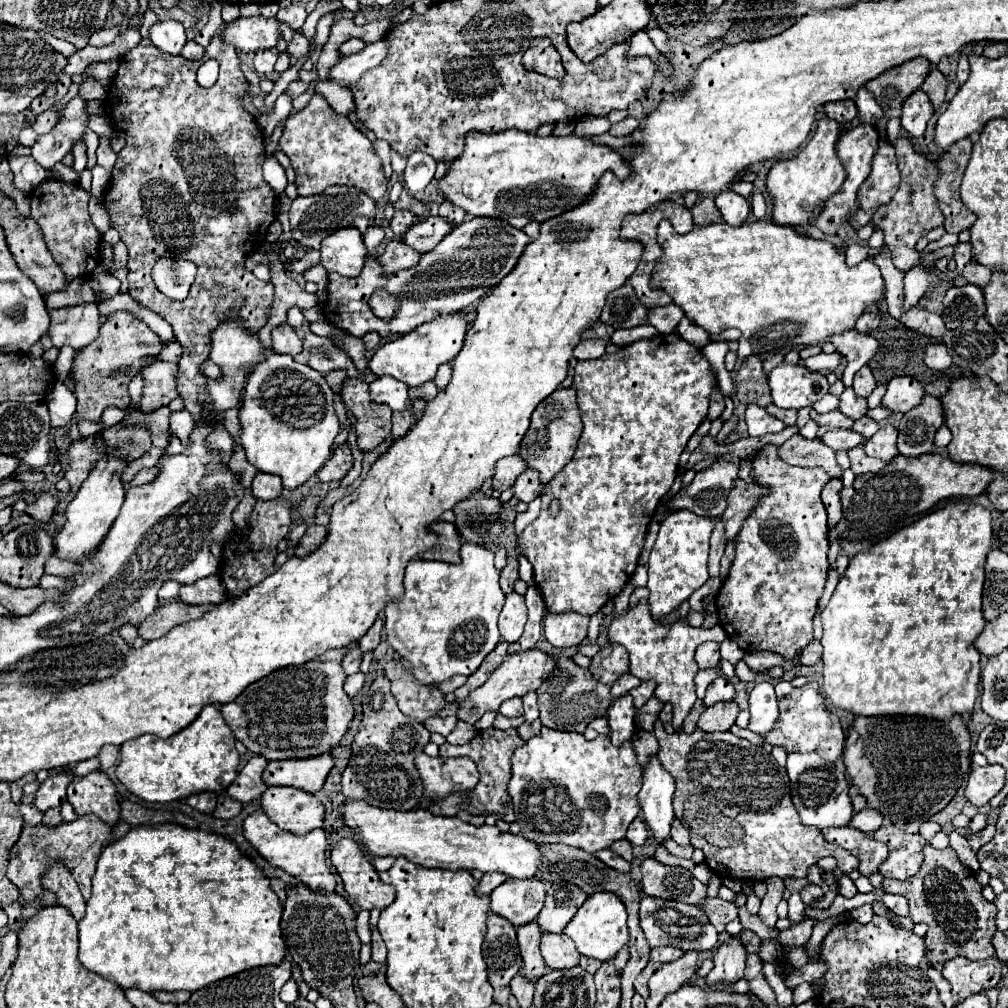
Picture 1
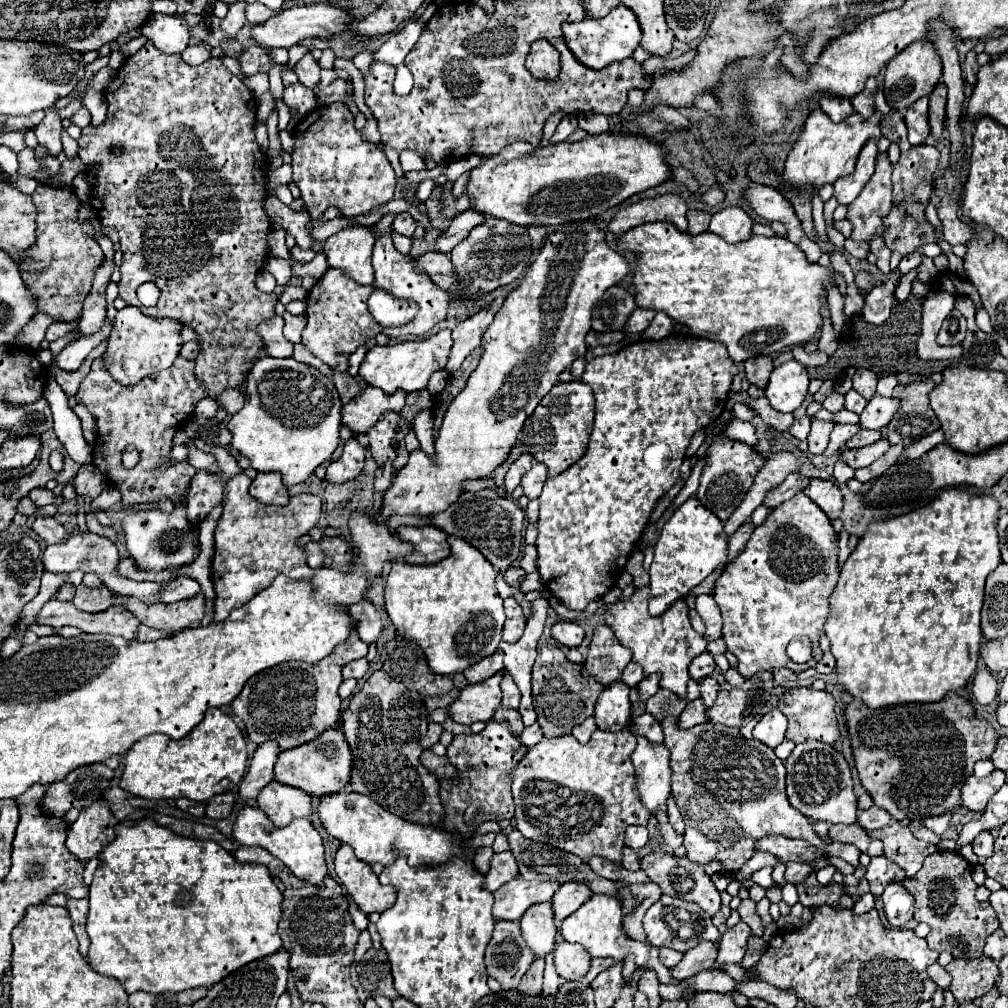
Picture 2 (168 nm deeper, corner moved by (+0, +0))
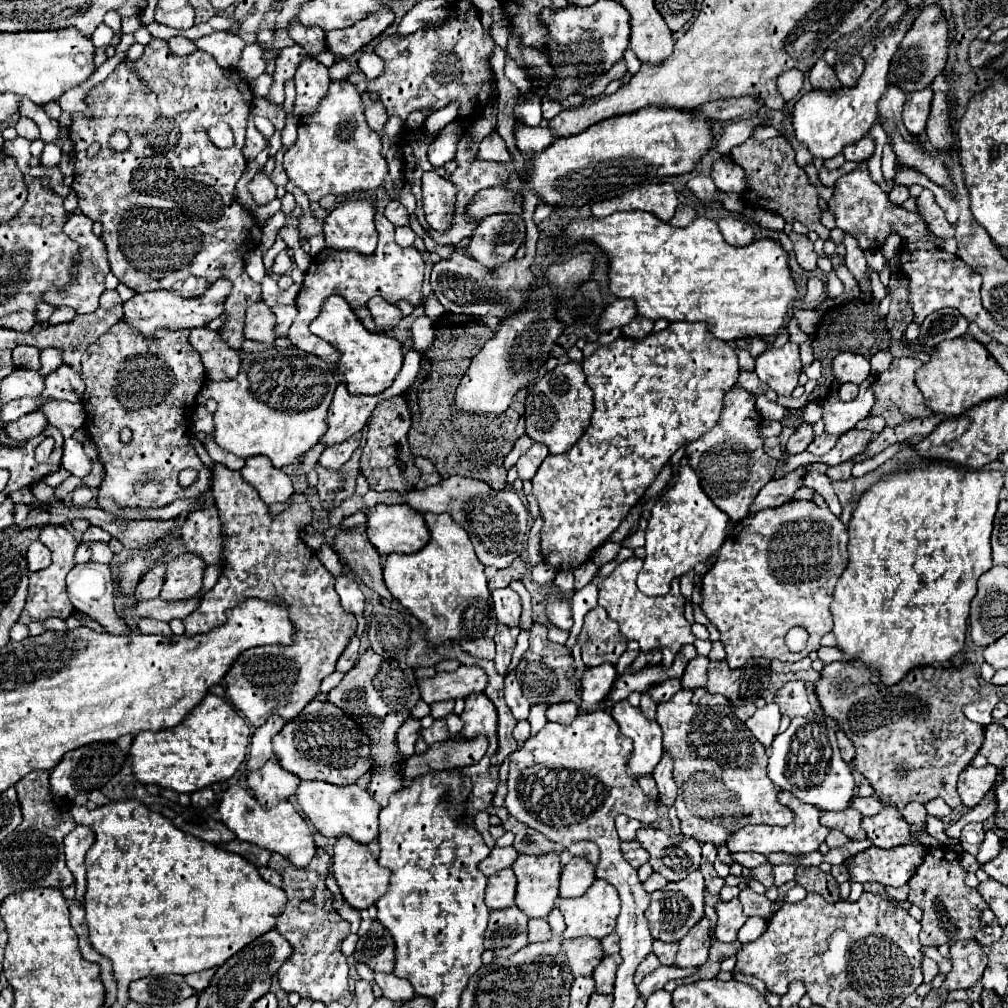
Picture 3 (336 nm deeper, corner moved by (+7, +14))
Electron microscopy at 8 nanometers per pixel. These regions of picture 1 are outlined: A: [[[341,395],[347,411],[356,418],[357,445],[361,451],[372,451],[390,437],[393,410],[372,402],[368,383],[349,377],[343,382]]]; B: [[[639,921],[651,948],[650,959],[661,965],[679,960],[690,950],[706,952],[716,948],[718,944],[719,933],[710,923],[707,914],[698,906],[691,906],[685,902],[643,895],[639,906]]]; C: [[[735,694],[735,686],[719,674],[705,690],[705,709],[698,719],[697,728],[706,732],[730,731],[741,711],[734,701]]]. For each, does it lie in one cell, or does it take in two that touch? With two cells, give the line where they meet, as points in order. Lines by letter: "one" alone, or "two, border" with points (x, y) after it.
A: one
B: two, border (651, 949), (665, 944), (679, 947), (684, 953)
C: two, border (733, 701), (722, 700), (705, 707)

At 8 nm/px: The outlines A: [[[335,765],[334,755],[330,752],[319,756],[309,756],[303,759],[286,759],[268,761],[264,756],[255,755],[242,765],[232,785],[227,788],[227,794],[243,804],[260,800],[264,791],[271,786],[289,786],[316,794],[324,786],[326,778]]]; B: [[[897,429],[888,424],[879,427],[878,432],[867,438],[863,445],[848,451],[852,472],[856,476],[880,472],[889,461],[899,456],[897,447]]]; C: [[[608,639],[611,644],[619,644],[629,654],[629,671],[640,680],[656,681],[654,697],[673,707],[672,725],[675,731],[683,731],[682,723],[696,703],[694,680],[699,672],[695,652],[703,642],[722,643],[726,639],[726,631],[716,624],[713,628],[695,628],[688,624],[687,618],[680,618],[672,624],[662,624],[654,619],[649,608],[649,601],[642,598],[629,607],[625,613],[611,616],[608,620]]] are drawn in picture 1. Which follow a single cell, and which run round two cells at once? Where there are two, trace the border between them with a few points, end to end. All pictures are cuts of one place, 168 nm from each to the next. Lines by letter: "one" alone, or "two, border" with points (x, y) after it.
A: two, border (269, 761), (261, 773), (261, 778), (268, 786)
B: two, border (863, 445), (863, 450), (868, 455), (882, 459), (886, 463)
C: one

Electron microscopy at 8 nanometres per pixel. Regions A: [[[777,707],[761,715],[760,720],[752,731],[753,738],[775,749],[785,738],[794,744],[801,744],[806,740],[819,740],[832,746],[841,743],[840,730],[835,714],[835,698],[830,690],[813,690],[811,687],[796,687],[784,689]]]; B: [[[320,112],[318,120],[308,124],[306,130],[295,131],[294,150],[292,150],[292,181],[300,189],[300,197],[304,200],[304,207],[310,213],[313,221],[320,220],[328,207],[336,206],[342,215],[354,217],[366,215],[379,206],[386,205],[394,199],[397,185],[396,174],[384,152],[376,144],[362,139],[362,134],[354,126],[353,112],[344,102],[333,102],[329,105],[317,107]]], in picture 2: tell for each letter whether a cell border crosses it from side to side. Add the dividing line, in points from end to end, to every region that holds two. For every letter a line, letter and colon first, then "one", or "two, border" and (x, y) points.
A: two, border (777, 707), (786, 720), (785, 737)
B: one

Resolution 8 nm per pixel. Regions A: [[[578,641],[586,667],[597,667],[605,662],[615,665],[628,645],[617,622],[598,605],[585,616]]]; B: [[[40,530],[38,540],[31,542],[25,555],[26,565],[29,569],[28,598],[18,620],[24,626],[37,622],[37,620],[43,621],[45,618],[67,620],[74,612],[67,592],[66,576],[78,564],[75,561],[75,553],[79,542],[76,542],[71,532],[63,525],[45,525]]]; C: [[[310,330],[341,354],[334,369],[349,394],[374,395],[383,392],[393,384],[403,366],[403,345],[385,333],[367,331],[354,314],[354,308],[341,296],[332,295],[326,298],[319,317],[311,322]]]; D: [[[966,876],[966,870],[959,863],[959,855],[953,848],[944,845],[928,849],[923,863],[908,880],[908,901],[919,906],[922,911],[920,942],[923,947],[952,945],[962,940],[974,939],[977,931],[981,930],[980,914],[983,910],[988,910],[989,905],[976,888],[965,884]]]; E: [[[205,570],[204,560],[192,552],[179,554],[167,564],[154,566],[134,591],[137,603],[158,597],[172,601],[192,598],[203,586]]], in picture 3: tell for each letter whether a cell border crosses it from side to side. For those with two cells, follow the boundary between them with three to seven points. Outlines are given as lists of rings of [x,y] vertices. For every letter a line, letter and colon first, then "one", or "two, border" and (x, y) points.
A: one
B: two, border (38, 538), (49, 550), (51, 561), (46, 567), (29, 573)
C: one
D: one
E: two, border (166, 564), (163, 582), (159, 591), (160, 596)

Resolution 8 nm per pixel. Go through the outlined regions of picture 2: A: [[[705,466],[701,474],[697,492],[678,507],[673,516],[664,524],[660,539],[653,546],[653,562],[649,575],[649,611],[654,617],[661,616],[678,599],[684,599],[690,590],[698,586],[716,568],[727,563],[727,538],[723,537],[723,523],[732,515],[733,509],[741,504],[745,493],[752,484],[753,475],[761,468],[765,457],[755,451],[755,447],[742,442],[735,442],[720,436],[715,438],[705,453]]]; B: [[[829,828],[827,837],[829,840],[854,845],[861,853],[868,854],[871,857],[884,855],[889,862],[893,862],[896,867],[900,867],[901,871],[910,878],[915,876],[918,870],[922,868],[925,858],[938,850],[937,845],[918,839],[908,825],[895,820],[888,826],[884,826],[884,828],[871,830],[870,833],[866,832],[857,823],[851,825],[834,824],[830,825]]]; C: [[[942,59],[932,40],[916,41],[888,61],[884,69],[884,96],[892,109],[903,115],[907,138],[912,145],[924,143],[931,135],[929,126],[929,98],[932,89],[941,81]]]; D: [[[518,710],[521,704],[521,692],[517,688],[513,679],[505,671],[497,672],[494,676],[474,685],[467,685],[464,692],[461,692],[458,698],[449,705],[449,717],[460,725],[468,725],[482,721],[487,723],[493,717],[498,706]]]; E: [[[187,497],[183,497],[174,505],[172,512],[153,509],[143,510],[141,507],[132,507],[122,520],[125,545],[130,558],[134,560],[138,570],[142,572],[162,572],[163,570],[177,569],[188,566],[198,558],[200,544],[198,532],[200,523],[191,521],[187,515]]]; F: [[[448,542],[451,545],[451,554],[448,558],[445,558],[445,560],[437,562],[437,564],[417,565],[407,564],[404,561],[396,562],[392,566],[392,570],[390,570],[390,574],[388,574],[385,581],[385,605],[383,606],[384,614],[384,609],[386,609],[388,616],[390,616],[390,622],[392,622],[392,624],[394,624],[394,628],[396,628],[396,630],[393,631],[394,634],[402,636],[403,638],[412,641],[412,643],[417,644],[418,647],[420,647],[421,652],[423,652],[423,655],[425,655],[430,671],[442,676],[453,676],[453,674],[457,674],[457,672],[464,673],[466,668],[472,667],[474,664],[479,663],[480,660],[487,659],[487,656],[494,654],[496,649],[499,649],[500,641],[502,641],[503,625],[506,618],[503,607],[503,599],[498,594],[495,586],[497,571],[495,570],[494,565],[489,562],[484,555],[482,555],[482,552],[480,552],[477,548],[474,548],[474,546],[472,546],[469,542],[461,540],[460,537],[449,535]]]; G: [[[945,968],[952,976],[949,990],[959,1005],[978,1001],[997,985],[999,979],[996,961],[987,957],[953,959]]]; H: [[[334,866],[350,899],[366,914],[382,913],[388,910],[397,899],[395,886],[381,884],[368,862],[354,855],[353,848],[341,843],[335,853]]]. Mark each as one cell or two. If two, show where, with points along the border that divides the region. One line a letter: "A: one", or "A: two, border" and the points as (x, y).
A: two, border (693, 496), (708, 509), (723, 522)
B: two, border (868, 835), (882, 842), (883, 854)
C: two, border (927, 96), (919, 97), (905, 111), (904, 115)
D: two, border (506, 672), (500, 683), (501, 703)
E: one
F: one
G: one
H: one

